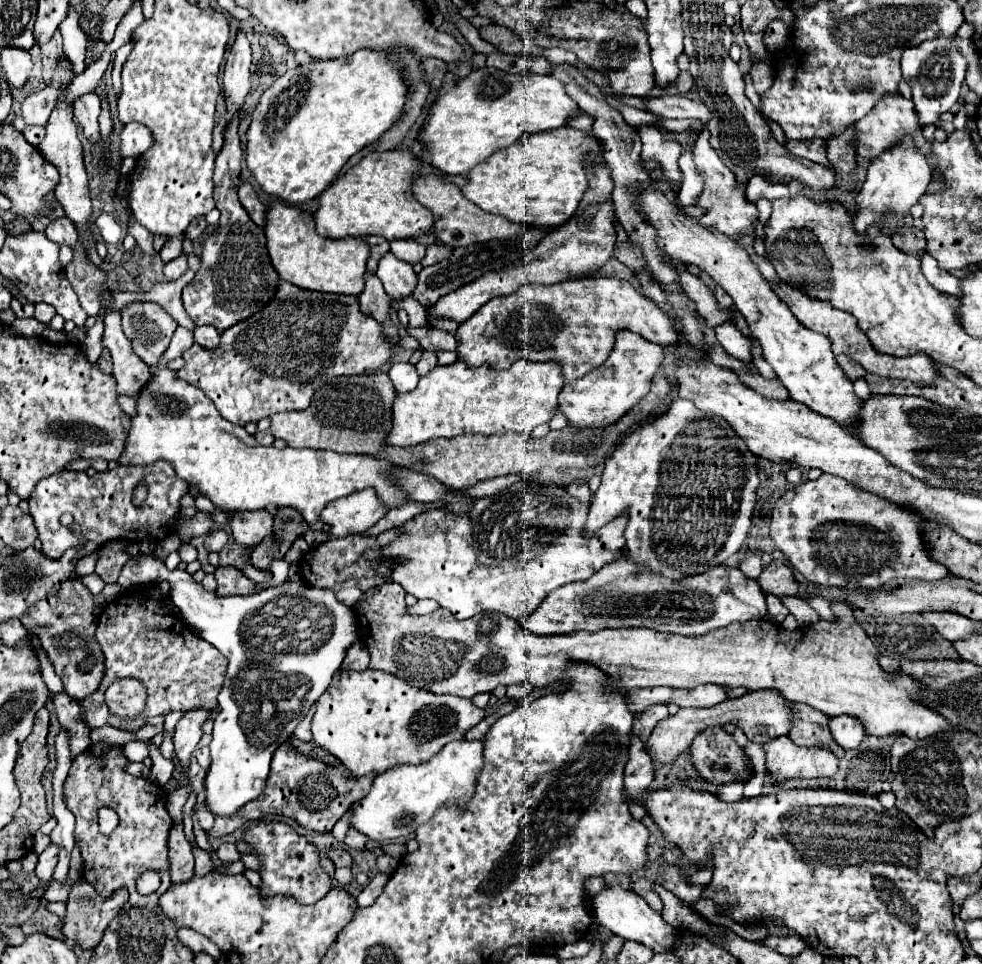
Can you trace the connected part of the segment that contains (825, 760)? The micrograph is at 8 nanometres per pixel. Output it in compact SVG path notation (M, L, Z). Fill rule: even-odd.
M776 737L764 745L766 769L774 781L788 779L820 779L834 777L838 771L838 757L826 749L806 749L794 745L790 737Z

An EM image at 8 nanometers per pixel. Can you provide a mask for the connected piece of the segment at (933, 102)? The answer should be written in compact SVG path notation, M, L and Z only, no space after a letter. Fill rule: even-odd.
M934 37L930 41L924 41L904 51L902 73L904 73L904 81L912 87L914 105L918 105L916 113L920 125L928 125L938 121L940 115L944 111L950 111L950 107L958 101L960 85L966 75L966 59L958 53L958 47L954 45L952 39Z

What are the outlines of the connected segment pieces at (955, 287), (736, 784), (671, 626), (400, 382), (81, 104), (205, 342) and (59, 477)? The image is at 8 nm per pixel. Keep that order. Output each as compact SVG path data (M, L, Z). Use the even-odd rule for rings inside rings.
M924 255L922 257L922 273L926 275L926 279L942 293L950 293L950 295L960 295L960 279L954 277L952 273L946 273L938 267L938 263L934 261L934 257Z
M732 781L732 783L728 783L728 785L720 785L720 787L706 787L704 791L712 791L712 793L716 793L720 799L724 799L724 801L738 801L738 799L742 799L742 791L744 791L744 785L746 785L746 781Z
M618 559L604 565L586 581L568 583L548 593L540 607L522 619L522 625L536 635L646 627L684 637L702 637L730 623L766 617L770 617L768 605L758 581L746 577L740 569L720 565L682 581L666 581L636 567L632 561Z
M394 363L388 371L394 387L398 393L406 393L406 391L412 391L416 385L418 385L418 373L416 373L416 367L412 363Z
M94 91L84 93L74 101L72 107L74 107L74 119L82 127L88 141L96 141L100 137L100 129L98 129L100 97Z
M210 325L204 327L196 327L194 329L194 341L206 349L214 349L218 347L218 331Z
M158 461L150 467L112 467L106 473L96 473L88 477L84 471L62 471L54 477L42 479L34 493L30 495L30 515L40 533L44 549L50 549L46 557L58 559L62 553L76 545L86 545L86 553L98 551L106 541L126 539L132 543L144 537L154 537L160 541L170 531L170 519L180 509L180 497L186 493L188 485L174 475L174 469L166 461ZM144 481L148 485L148 499L144 505L136 507L132 503L132 489ZM62 513L72 513L74 521L68 527L60 525Z

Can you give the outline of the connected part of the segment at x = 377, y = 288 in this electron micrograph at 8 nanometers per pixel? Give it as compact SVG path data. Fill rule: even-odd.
M366 273L364 275L364 281L366 281L366 287L364 291L360 293L358 301L360 301L360 309L366 313L366 315L372 315L374 319L378 319L382 325L386 325L386 333L392 335L392 337L398 337L398 331L394 327L394 323L390 321L388 317L388 295L382 287L382 283L378 281L376 275L370 275Z

